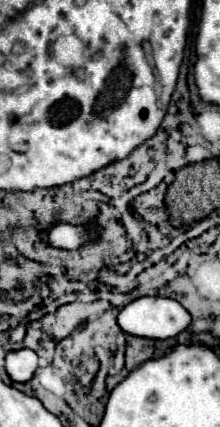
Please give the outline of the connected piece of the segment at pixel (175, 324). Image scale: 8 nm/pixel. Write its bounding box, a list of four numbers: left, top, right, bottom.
[118,297,192,339]

